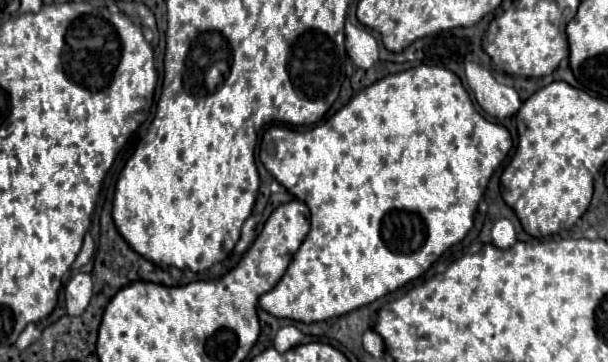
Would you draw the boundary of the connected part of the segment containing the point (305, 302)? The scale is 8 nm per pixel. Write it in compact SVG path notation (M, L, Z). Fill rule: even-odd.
M420 65L396 75L388 75L384 79L380 79L378 83L362 89L346 107L342 107L338 113L334 113L326 123L316 125L314 129L308 131L294 131L282 125L274 125L270 127L264 135L262 135L262 143L260 143L260 161L264 163L264 167L274 175L274 179L278 183L282 183L296 199L300 199L302 203L308 205L310 209L310 233L306 235L304 243L300 245L298 253L294 255L292 263L288 265L284 277L280 279L280 283L264 293L260 297L260 307L268 313L272 313L274 317L284 317L284 319L294 319L294 321L302 321L302 323L312 323L312 321L326 321L332 317L340 317L346 315L358 307L364 307L380 297L384 297L390 291L396 291L398 287L404 287L408 281L418 279L420 275L424 275L434 263L436 259L450 249L452 245L460 243L468 231L474 225L474 213L478 209L478 203L486 191L486 185L492 177L492 173L504 163L504 159L508 157L512 149L512 139L506 127L498 125L498 123L490 123L486 121L478 109L472 105L462 81L458 79L458 75L454 75L450 69L444 67L430 67L430 65Z

